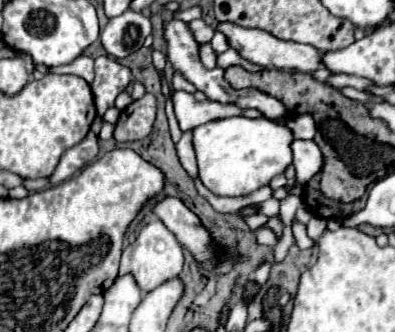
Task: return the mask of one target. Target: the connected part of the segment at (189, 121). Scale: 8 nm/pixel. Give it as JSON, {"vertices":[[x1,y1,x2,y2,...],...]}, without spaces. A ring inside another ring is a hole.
{"vertices":[[173,91,171,99,173,99,175,115,183,133,207,121,213,121,217,117,233,117,233,115,243,115,249,119,263,117,257,109,241,109,237,105,231,105,231,103,223,105,217,101,195,101,193,93,187,93,187,91]]}

